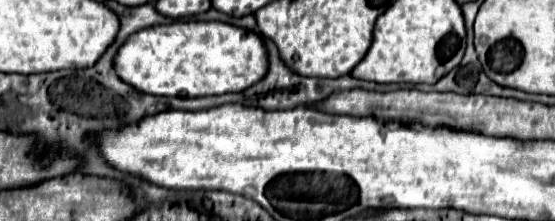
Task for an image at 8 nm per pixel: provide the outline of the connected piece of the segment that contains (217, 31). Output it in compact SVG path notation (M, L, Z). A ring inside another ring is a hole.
M184 21L156 25L134 33L120 47L116 73L126 83L150 95L204 97L238 93L262 81L268 71L264 37L220 21Z

